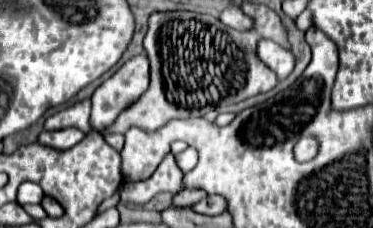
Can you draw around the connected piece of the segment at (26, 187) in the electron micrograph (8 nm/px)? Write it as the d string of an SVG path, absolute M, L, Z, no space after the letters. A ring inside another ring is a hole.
M23 182L17 190L17 202L19 204L41 204L43 190L35 182Z

